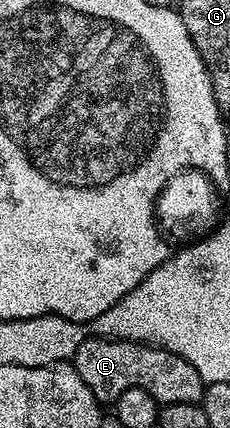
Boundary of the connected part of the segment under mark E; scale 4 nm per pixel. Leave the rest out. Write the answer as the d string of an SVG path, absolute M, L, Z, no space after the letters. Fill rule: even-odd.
M89 336L75 352L71 364L79 372L83 384L91 388L98 403L116 403L117 397L127 388L138 386L147 392L159 404L167 402L200 403L205 395L206 383L202 382L199 372L191 368L187 360L175 356L170 350L161 350L158 346L143 346L140 342L110 340L105 336Z

